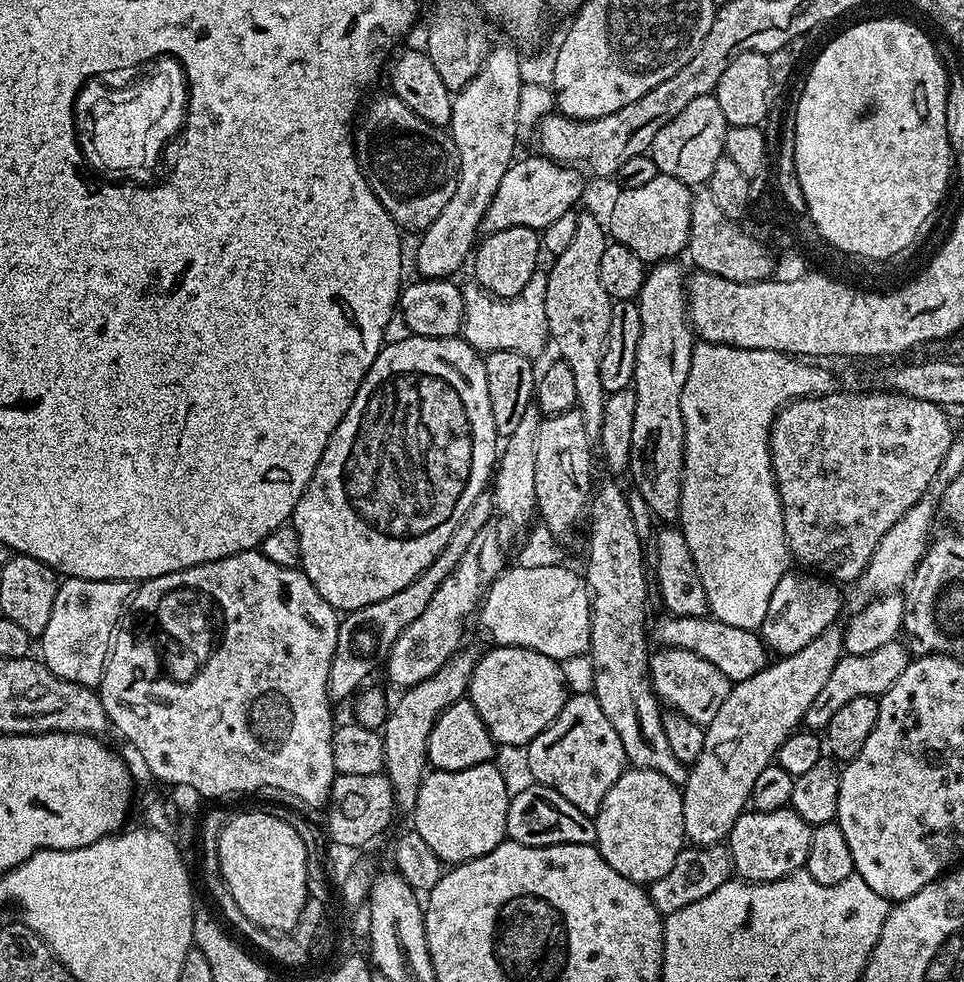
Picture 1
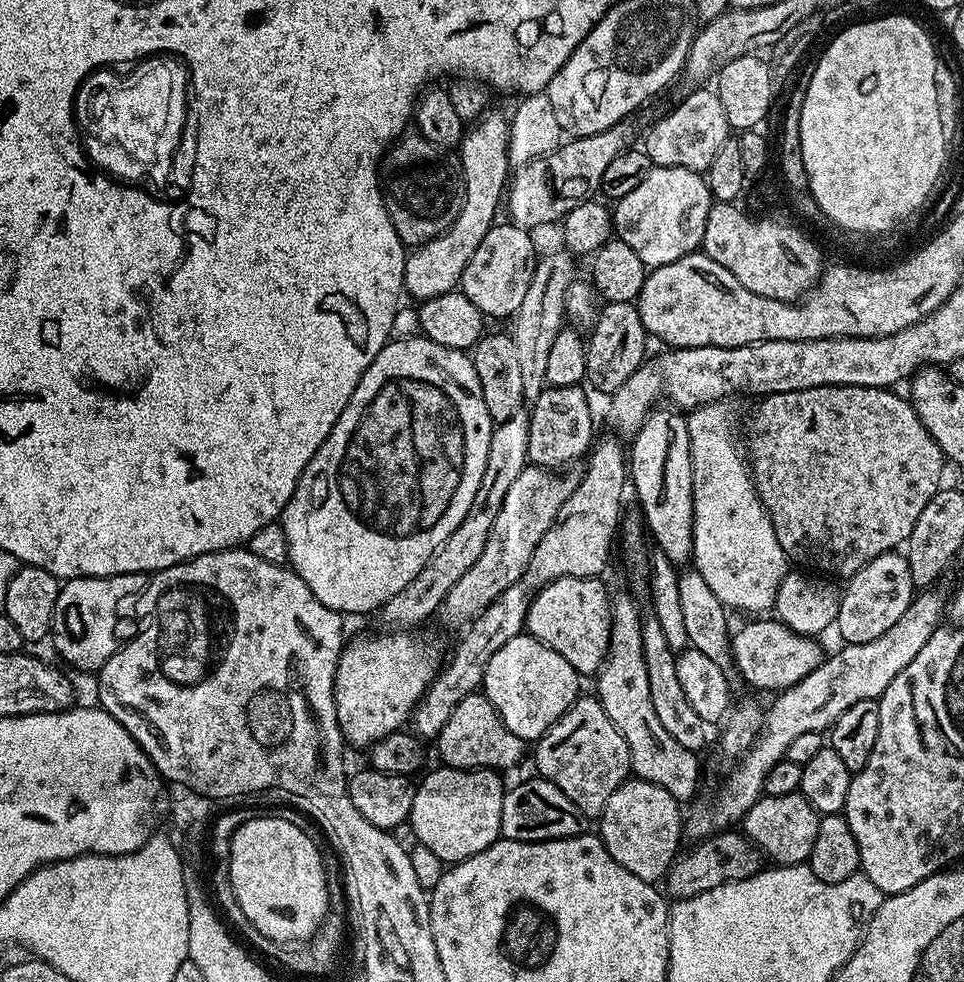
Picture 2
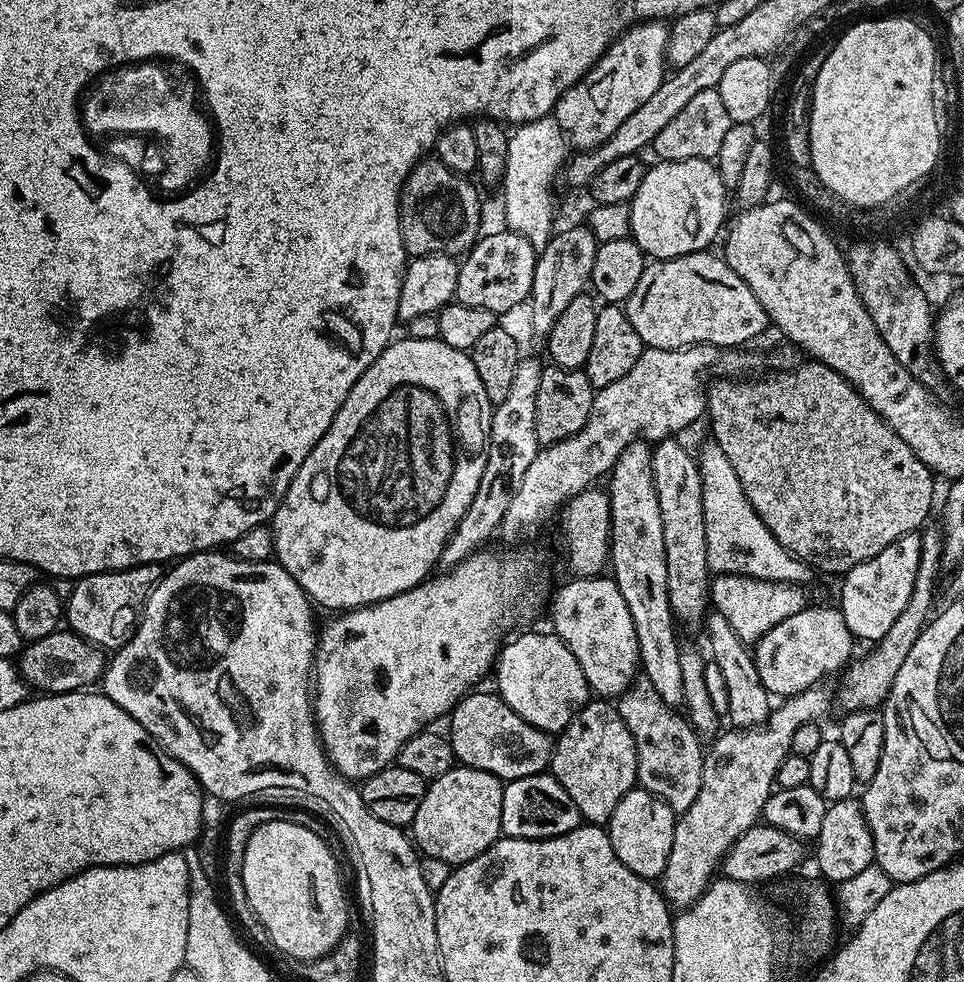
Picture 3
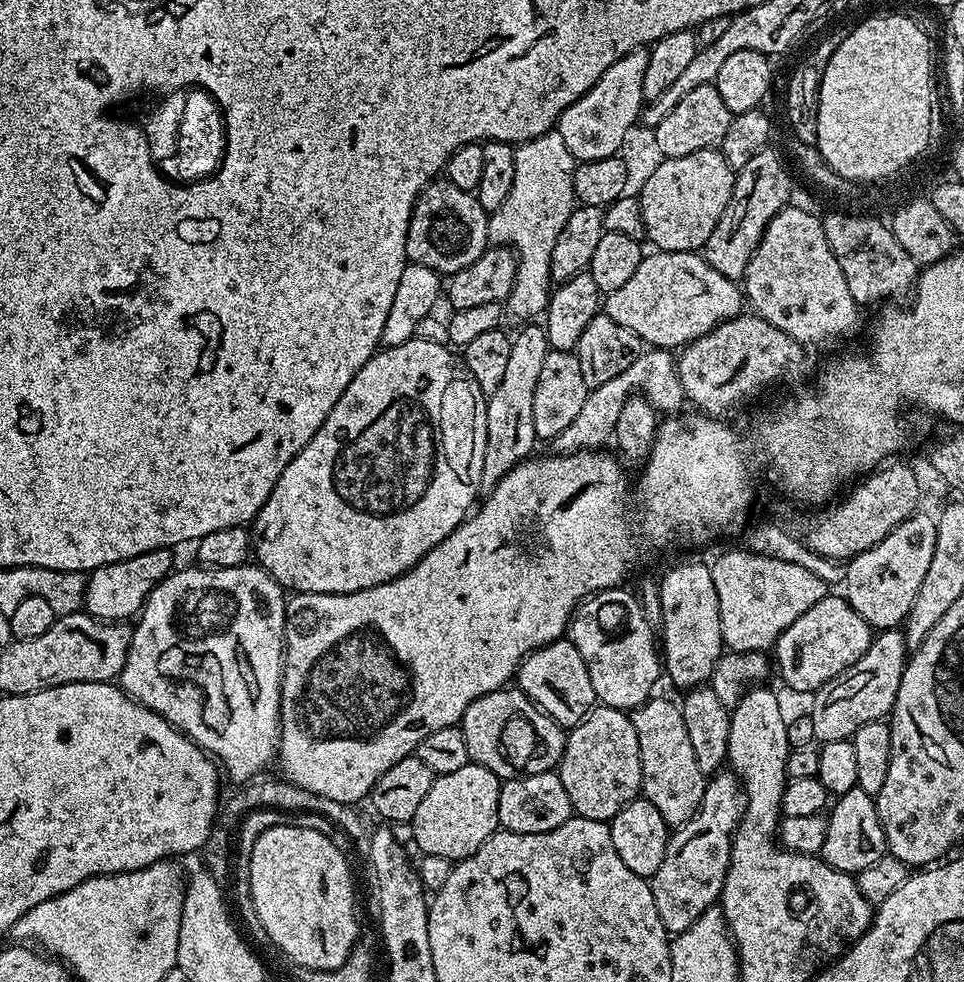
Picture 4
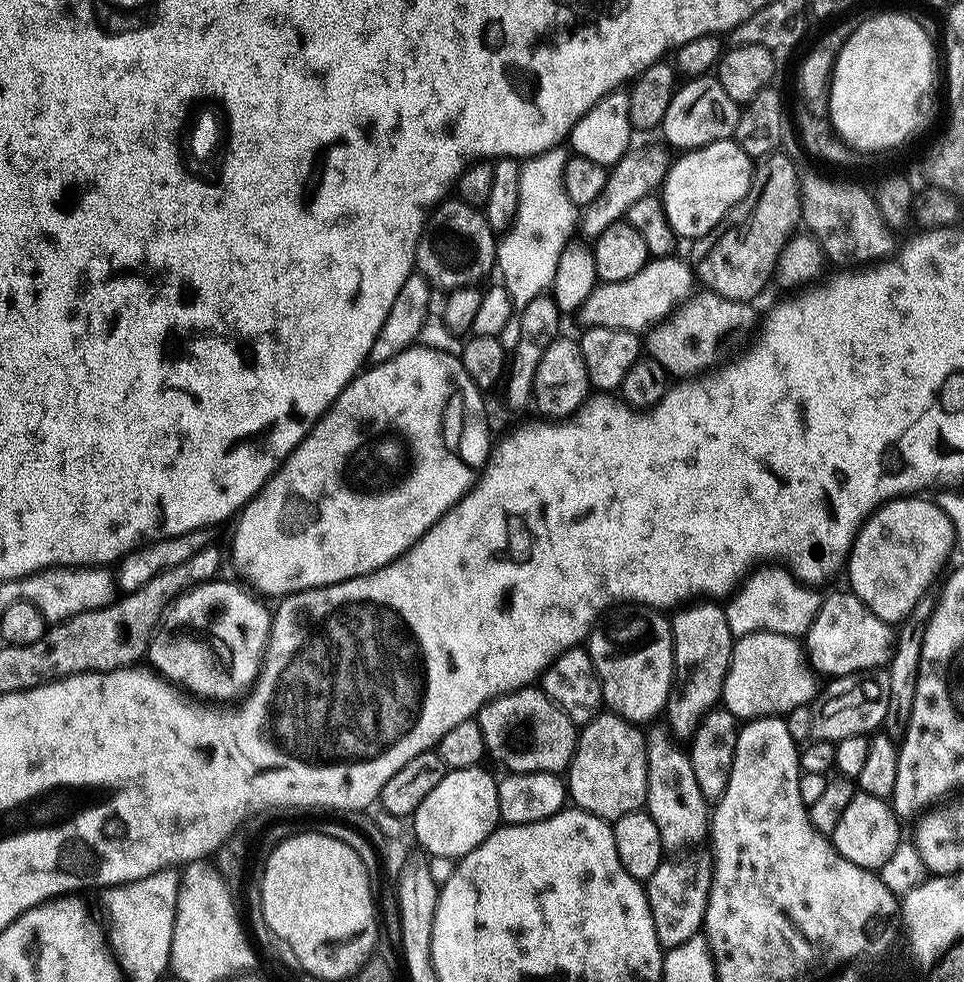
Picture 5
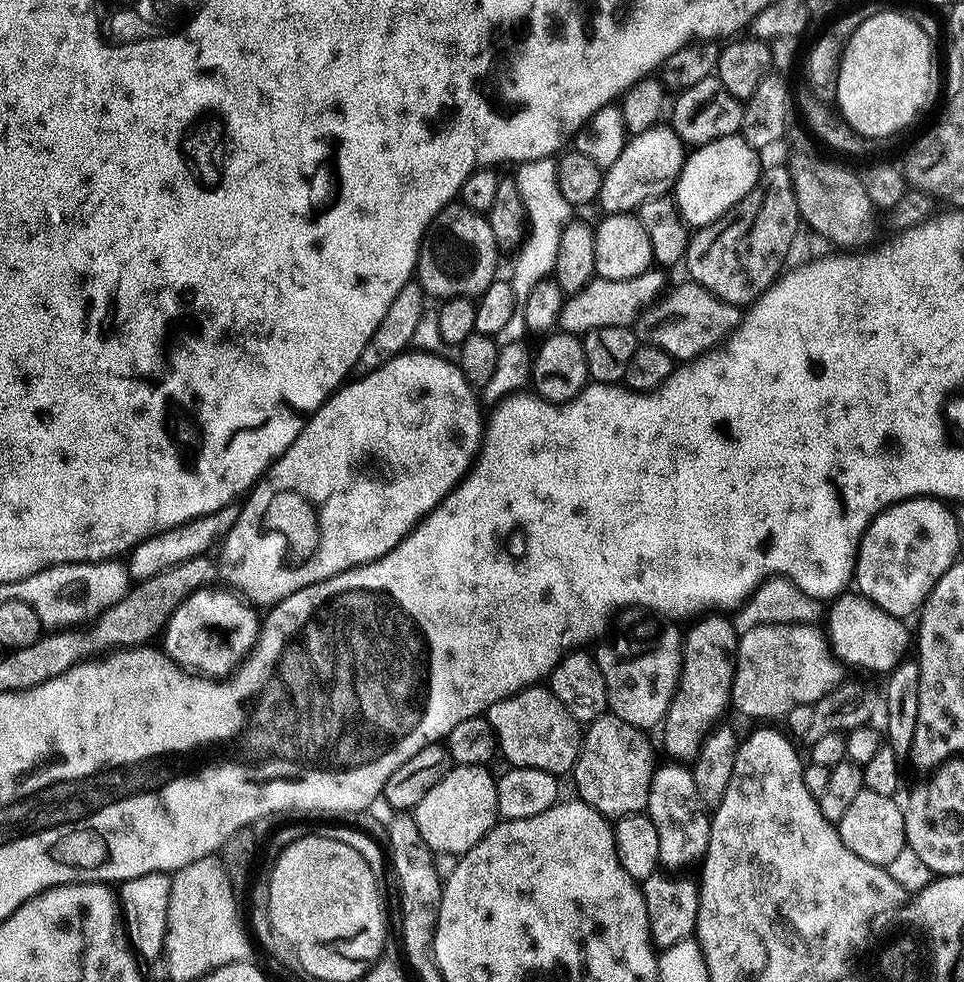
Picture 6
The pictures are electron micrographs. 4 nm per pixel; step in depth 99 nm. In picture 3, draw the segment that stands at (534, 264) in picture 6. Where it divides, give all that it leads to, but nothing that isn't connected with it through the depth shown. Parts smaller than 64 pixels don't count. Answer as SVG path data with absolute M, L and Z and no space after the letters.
M550 114L519 125L508 137L502 212L528 212L528 216L540 216L540 249L553 235L556 196L552 194L552 186L567 161L566 150L567 136Z

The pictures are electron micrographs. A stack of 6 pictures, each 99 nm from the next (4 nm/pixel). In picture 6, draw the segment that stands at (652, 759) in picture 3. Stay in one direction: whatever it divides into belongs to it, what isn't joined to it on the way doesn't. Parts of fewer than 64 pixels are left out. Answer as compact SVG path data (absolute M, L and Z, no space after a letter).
M678 762L667 763L661 763L652 774L646 815L654 822L654 830L658 830L661 865L665 869L676 870L672 868L688 868L703 861L708 852L712 821L709 809L704 807L698 796L691 767Z

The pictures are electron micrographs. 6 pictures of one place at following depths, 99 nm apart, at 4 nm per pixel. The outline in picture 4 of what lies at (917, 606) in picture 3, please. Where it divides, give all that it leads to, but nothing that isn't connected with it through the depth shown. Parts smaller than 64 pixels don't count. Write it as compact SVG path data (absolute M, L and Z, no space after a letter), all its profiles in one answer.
M883 629L873 637L866 654L854 666L817 689L812 698L812 709L808 712L815 741L821 744L851 739L859 727L884 720L897 700L909 652L901 629Z

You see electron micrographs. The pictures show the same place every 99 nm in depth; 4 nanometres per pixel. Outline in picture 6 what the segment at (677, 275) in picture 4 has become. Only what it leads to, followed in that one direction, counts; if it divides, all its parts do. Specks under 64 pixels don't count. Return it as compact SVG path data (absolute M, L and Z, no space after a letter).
M649 270L625 280L601 280L594 278L582 290L571 293L565 299L558 324L563 331L583 334L598 330L598 326L628 326L652 298L660 291L663 293L665 273L660 270Z

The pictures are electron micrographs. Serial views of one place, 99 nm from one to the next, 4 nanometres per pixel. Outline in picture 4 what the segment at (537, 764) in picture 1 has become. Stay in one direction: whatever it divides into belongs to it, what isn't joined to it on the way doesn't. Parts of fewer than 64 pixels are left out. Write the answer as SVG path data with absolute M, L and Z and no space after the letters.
M593 707L592 711L567 733L564 741L564 753L558 765L558 775L562 786L566 786L566 794L570 794L570 802L572 803L572 810L575 815L581 816L582 818L590 818L591 820L612 821L630 801L637 799L642 792L642 758L638 750L638 730L634 730L634 722L632 721L631 715L622 708Z

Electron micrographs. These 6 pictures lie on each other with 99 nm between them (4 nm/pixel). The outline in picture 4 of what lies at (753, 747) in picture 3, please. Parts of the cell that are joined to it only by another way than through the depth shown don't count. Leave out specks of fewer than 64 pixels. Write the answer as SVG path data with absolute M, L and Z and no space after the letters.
M720 770L705 783L700 809L669 835L662 866L658 866L650 883L658 918L670 934L690 930L700 915L719 901L741 811L742 785L735 771Z

